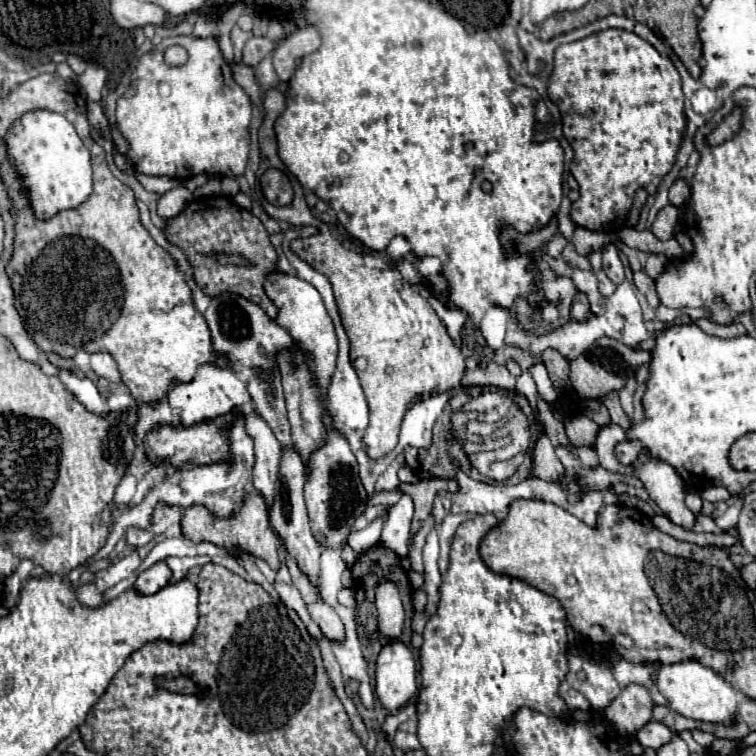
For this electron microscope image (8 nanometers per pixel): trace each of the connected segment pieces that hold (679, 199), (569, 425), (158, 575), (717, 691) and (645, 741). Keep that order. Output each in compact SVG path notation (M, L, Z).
M678 179L672 187L670 187L670 193L668 193L668 199L670 199L670 205L674 207L680 207L682 203L686 203L690 197L690 187L686 185L684 179Z
M581 413L573 415L565 421L566 434L574 446L591 446L599 431L599 426L594 421Z
M158 561L156 565L152 565L150 569L146 569L146 571L140 573L132 587L134 587L136 593L152 595L158 589L166 587L168 581L170 581L170 569L168 569L168 565L164 561Z
M696 659L660 665L658 675L656 675L656 687L668 699L670 707L684 717L698 719L698 721L722 723L722 725L734 723L734 715L736 715L736 707L738 707L734 689L720 675L716 675L710 667L702 665Z
M650 721L650 725L644 725L642 729L638 729L636 733L636 741L642 745L642 747L652 747L652 749L658 749L660 745L668 743L672 739L672 731L666 729L666 725L658 723L658 721Z

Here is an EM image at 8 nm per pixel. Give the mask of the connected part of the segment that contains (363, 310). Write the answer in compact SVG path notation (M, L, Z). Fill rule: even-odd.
M325 224L316 235L306 237L306 239L294 239L290 243L290 249L302 261L310 263L312 269L316 269L318 273L330 279L334 297L338 303L338 311L342 317L342 325L350 339L350 359L356 361L362 357L368 361L366 369L358 371L358 379L364 389L369 409L369 424L364 435L364 449L370 459L380 459L396 447L402 417L410 409L410 405L414 405L414 401L426 399L442 391L450 391L460 385L460 379L464 375L464 357L462 357L460 347L456 347L450 335L446 333L446 327L442 325L434 309L426 303L426 299L422 299L416 293L412 293L412 297L406 301L402 299L400 295L402 277L398 271L392 271L392 269L382 271L382 269L366 267L362 255L344 249L334 239L332 231L326 230L328 227Z

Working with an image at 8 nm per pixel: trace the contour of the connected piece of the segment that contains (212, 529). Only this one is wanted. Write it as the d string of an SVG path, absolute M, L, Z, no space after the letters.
M258 493L250 495L244 501L244 505L240 507L240 511L230 519L216 519L210 515L208 509L204 509L200 505L188 507L182 515L182 535L194 543L210 541L218 547L224 547L228 553L234 553L234 555L238 555L238 553L240 555L254 555L258 559L264 559L274 571L278 571L282 565L280 555L278 555L278 539L270 529L266 503Z

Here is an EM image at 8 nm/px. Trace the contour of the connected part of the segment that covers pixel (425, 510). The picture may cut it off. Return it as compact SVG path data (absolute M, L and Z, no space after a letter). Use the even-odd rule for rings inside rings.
M422 479L414 485L398 485L396 491L402 493L410 493L410 497L414 499L414 509L422 511L422 517L416 519L426 519L432 511L432 501L436 497L438 491L458 491L458 483L456 481L444 481L444 479Z

